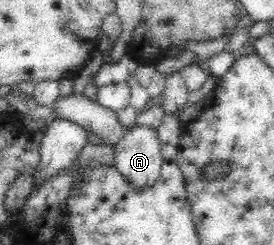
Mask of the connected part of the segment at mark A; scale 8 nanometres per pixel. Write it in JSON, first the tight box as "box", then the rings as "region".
{"box":[114,124,164,188],"region":[[[138,124],[133,129],[128,129],[126,136],[120,140],[120,144],[114,147],[115,152],[115,169],[120,173],[120,176],[132,187],[140,188],[153,188],[156,182],[159,182],[160,172],[164,157],[160,152],[159,138],[157,131]]]}

